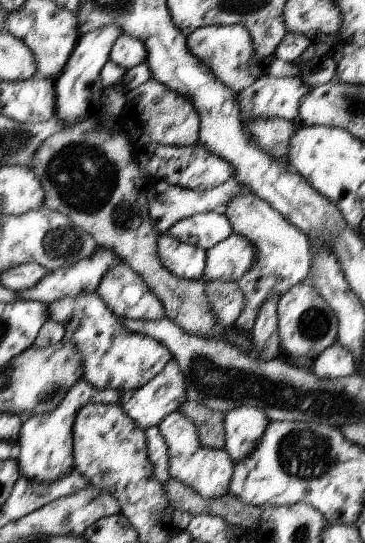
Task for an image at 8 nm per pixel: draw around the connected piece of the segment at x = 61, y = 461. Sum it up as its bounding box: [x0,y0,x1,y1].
[16,378,122,484]

